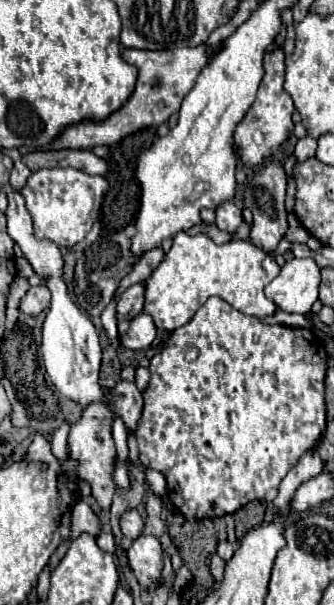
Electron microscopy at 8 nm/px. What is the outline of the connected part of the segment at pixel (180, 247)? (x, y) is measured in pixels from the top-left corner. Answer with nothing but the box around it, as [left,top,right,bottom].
[142,231,280,331]

